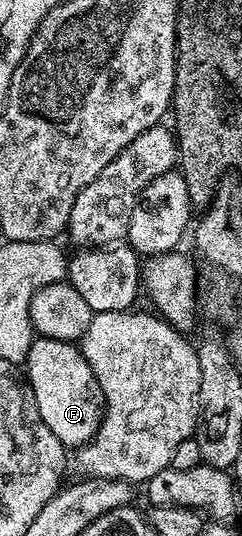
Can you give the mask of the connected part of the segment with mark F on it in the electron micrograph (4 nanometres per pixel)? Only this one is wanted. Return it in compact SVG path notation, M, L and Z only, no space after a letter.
M44 336L32 339L25 375L31 383L37 410L45 418L45 426L57 434L64 448L78 450L95 437L103 421L103 391L78 343Z

